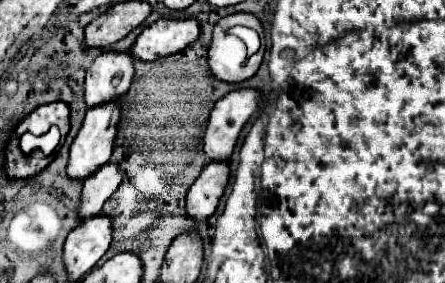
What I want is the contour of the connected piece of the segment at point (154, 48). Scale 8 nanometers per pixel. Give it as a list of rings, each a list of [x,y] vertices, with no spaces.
[[[194,16],[182,20],[160,18],[144,28],[130,52],[140,60],[152,62],[162,56],[182,52],[186,46],[194,44],[200,38],[200,34],[202,26]]]

